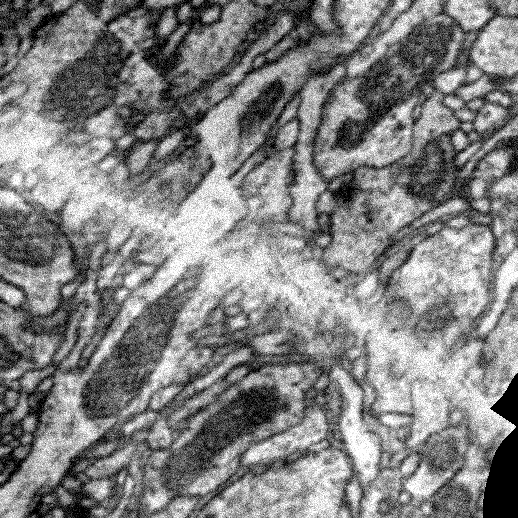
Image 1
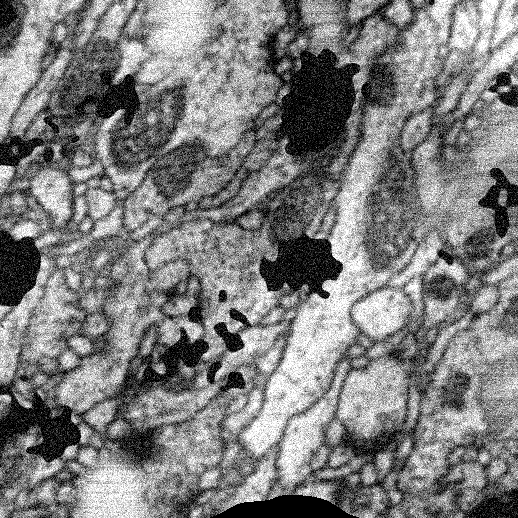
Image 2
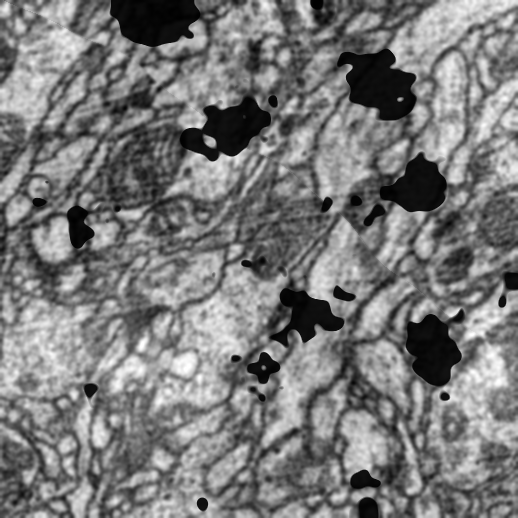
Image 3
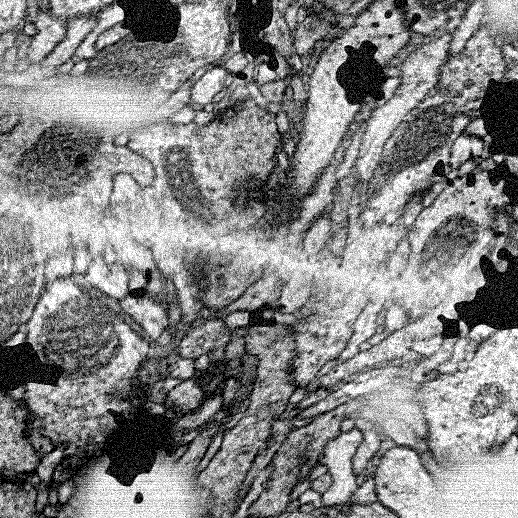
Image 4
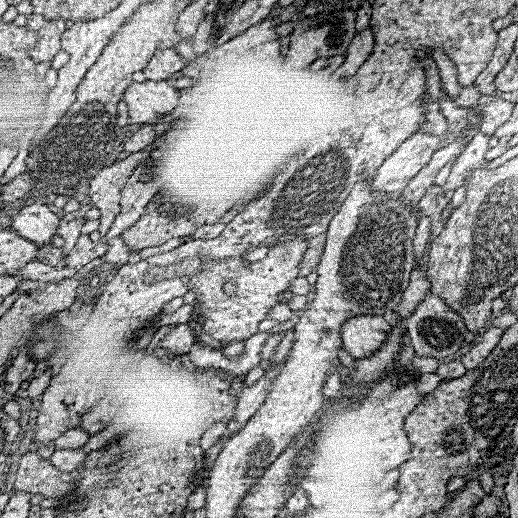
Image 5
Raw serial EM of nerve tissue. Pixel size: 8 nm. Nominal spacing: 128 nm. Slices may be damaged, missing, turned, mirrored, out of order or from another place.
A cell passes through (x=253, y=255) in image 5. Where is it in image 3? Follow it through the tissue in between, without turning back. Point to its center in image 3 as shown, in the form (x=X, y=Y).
(x=236, y=249)

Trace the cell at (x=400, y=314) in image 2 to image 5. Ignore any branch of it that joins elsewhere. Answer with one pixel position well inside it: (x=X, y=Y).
(x=364, y=334)

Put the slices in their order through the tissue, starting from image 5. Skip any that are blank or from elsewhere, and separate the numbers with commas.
5, 2, 3, 1, 4

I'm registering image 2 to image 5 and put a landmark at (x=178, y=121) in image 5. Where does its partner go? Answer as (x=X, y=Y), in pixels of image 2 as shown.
(x=171, y=80)

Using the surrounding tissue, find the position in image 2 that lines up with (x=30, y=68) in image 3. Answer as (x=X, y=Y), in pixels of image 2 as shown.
(x=32, y=24)

